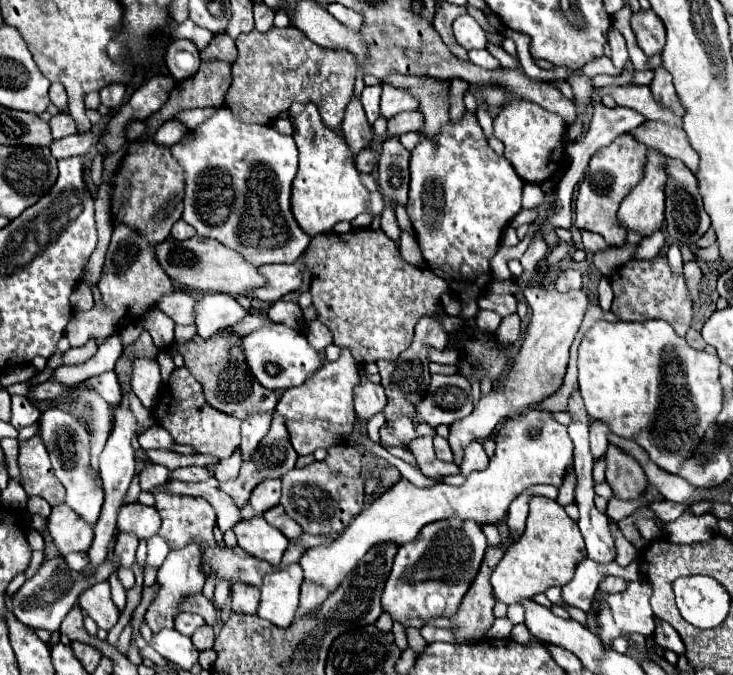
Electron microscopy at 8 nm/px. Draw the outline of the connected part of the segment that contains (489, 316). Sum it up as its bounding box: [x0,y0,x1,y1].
[477,310,501,332]

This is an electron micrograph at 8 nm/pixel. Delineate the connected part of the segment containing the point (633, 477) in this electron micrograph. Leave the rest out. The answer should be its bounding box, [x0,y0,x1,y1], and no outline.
[607,446,647,500]

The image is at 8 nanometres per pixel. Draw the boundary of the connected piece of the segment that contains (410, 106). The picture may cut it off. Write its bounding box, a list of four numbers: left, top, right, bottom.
[381,86,419,120]

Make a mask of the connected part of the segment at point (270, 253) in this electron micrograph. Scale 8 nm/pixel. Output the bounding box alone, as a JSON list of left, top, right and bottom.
[173,106,309,264]

